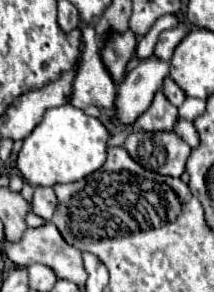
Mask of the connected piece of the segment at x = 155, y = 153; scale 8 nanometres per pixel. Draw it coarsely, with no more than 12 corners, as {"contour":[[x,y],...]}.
{"contour":[[173,130],[131,132],[125,150],[145,170],[181,176],[191,146]]}

